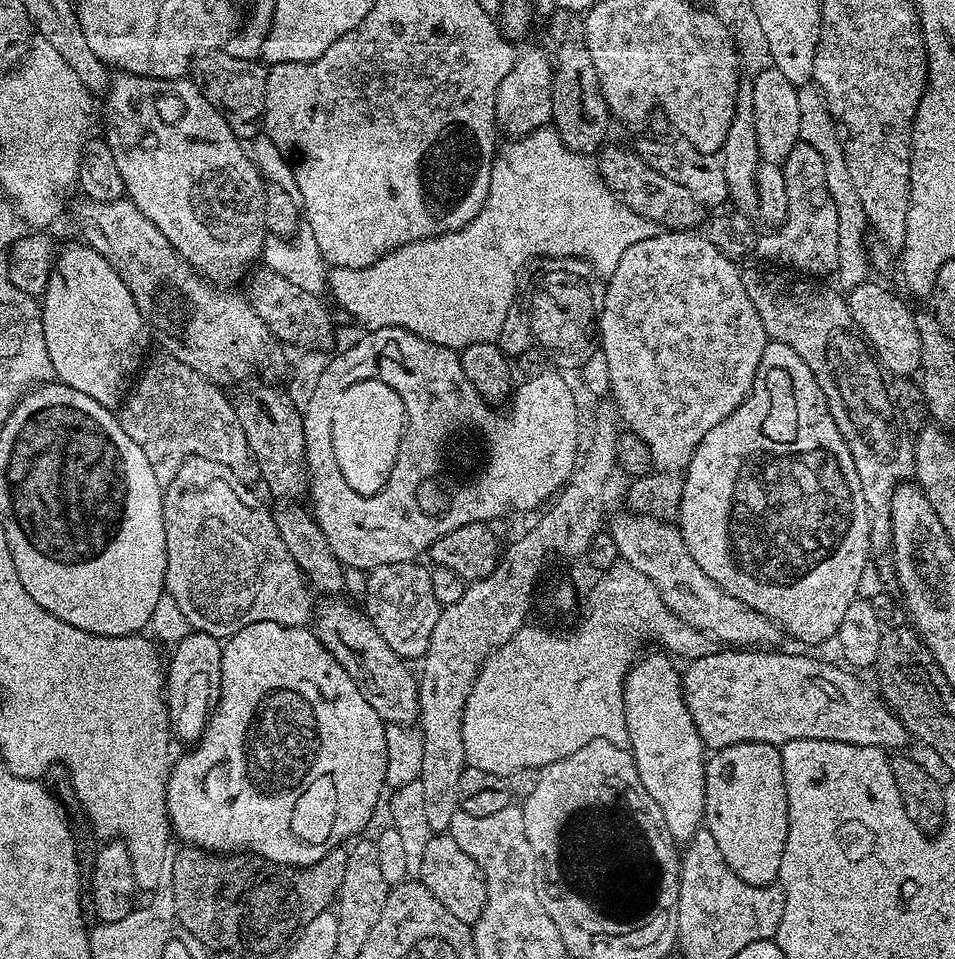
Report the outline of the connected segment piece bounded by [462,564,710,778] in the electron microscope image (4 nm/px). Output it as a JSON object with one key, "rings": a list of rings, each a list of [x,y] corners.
{"rings":[[[612,564],[610,574],[592,592],[587,615],[584,616],[580,632],[565,640],[547,636],[543,632],[525,631],[519,628],[500,648],[489,656],[480,668],[464,707],[462,738],[464,739],[464,759],[471,767],[486,770],[495,776],[505,778],[523,767],[542,769],[548,764],[558,762],[574,750],[582,750],[586,742],[605,740],[614,746],[628,748],[626,730],[626,710],[612,708],[612,696],[592,696],[592,688],[612,688],[616,680],[592,680],[596,668],[612,668],[612,664],[624,664],[624,620],[628,624],[644,624],[648,632],[664,632],[664,640],[672,640],[672,654],[695,658],[706,656],[710,651],[710,641],[703,632],[694,630],[682,618],[678,618],[665,606],[654,582],[646,574],[632,572],[627,567]]]}

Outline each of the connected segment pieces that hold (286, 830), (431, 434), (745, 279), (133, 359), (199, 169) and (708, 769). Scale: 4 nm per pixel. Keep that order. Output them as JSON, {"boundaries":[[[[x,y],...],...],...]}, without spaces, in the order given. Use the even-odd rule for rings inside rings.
{"boundaries":[[[[254,622],[254,626],[246,626],[242,630],[238,630],[238,634],[227,637],[222,644],[224,653],[222,654],[222,682],[220,683],[220,701],[216,703],[216,708],[208,718],[208,725],[199,740],[187,749],[188,753],[181,758],[180,761],[171,765],[168,773],[168,789],[166,790],[165,804],[168,807],[168,823],[171,831],[181,836],[185,845],[194,848],[206,848],[209,852],[251,852],[254,856],[260,856],[264,860],[269,860],[275,864],[290,864],[293,866],[303,866],[305,864],[313,864],[318,862],[330,850],[341,847],[345,842],[351,841],[353,838],[359,837],[360,832],[372,820],[372,815],[376,812],[376,803],[380,800],[380,791],[386,788],[386,762],[388,755],[386,754],[386,725],[382,718],[378,718],[378,714],[374,714],[374,706],[370,706],[370,702],[366,702],[366,698],[362,698],[362,690],[358,690],[358,686],[350,678],[350,674],[334,657],[324,649],[324,644],[320,640],[319,635],[311,627],[301,626],[299,628],[287,628],[278,622]]],[[[374,328],[363,334],[365,336],[353,348],[333,355],[332,358],[336,364],[348,364],[348,368],[352,368],[352,364],[376,364],[372,373],[398,392],[405,409],[404,432],[412,432],[412,440],[416,440],[416,444],[408,444],[408,440],[401,438],[389,478],[376,496],[356,500],[358,496],[352,496],[354,490],[348,492],[350,486],[344,488],[344,478],[308,479],[308,492],[312,496],[311,511],[322,534],[326,534],[326,542],[330,542],[330,550],[334,550],[345,568],[371,570],[387,563],[415,561],[423,557],[428,548],[438,542],[438,538],[442,538],[442,534],[450,534],[450,530],[458,530],[460,526],[467,524],[496,522],[492,520],[506,514],[508,516],[516,507],[524,508],[546,500],[552,488],[568,475],[572,463],[575,425],[567,380],[562,382],[555,376],[545,375],[535,383],[520,384],[511,401],[512,420],[503,420],[496,413],[499,411],[493,410],[478,394],[478,390],[470,386],[470,382],[462,374],[460,357],[453,349],[431,344],[429,340],[415,336],[404,328]],[[444,448],[452,448],[452,464],[440,464],[440,452],[444,452]],[[406,452],[408,480],[404,476]],[[539,456],[540,472],[532,461]]],[[[745,267],[740,273],[742,286],[746,286],[746,294],[750,296],[754,310],[758,310],[758,318],[762,320],[769,340],[790,346],[790,350],[810,366],[830,406],[830,414],[854,458],[854,470],[858,470],[862,498],[866,498],[868,507],[872,552],[887,557],[892,547],[892,492],[899,484],[913,479],[916,450],[913,441],[902,434],[897,425],[885,373],[868,347],[868,341],[856,329],[847,299],[841,293],[839,296],[824,282],[809,282],[776,270],[768,271],[772,272]]],[[[82,242],[62,248],[53,261],[41,311],[53,375],[61,383],[91,396],[107,408],[117,409],[127,397],[132,379],[141,369],[144,352],[150,345],[150,333],[144,326],[137,303],[126,284],[118,277],[117,271],[106,258]]],[[[120,72],[113,75],[112,86],[108,89],[108,95],[103,101],[103,104],[105,104],[102,139],[104,143],[110,146],[110,150],[114,154],[114,166],[118,166],[118,174],[124,183],[127,199],[131,200],[134,206],[138,206],[138,210],[142,210],[142,214],[146,214],[146,218],[150,218],[150,222],[154,222],[154,226],[158,226],[158,230],[162,230],[162,234],[166,234],[166,242],[170,242],[170,246],[174,246],[177,254],[194,271],[199,272],[209,284],[213,286],[236,284],[240,279],[243,281],[249,269],[261,259],[261,252],[265,246],[264,193],[266,181],[260,175],[259,168],[252,160],[249,149],[237,138],[234,130],[230,130],[226,118],[213,104],[203,98],[197,98],[197,100],[168,100],[168,88],[169,85],[158,78],[133,76],[130,72]]],[[[746,742],[715,749],[704,765],[704,823],[703,827],[714,834],[722,858],[742,882],[763,888],[775,885],[780,879],[782,850],[786,850],[788,833],[788,799],[786,782],[782,774],[780,748],[774,744]]]]}

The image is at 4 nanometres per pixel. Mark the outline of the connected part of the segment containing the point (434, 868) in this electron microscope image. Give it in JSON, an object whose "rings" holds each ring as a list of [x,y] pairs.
{"rings":[[[433,834],[430,842],[426,842],[418,880],[450,910],[450,914],[454,914],[454,918],[469,926],[475,924],[486,906],[486,878],[478,862],[474,862],[474,858],[470,858],[470,854],[466,854],[450,834]]]}

